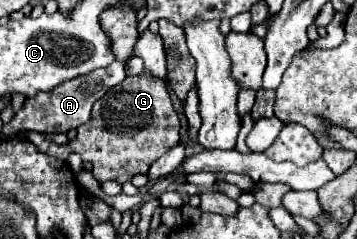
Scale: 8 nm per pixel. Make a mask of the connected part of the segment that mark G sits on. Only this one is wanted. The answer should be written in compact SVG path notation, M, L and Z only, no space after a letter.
M144 72L140 76L126 76L122 84L110 88L104 98L94 104L90 122L78 128L78 136L70 144L58 146L36 132L28 132L28 140L36 144L40 152L60 160L66 160L72 152L80 154L84 162L92 162L94 176L100 184L106 180L124 184L136 174L146 174L154 160L180 142L180 122L164 80Z

